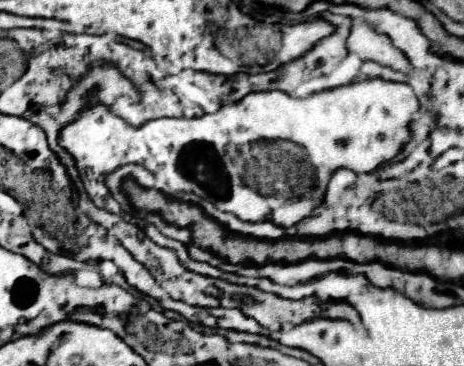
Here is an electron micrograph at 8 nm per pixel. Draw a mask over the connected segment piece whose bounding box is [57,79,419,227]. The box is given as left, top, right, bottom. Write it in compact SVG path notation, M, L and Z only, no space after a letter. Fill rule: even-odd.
M363 79L357 83L319 91L303 99L291 97L283 91L257 91L245 95L241 101L225 103L219 107L219 111L207 113L203 117L164 117L150 120L140 127L133 127L121 117L115 117L107 105L97 101L87 103L79 111L77 119L67 123L59 131L57 141L75 159L75 169L79 171L91 201L101 209L121 215L129 223L139 225L139 219L131 219L129 213L121 211L119 203L103 185L103 177L119 165L139 163L145 165L151 173L163 173L165 177L169 177L177 185L177 191L191 191L203 199L209 199L217 209L235 213L241 221L273 221L279 227L291 227L303 217L317 211L323 201L327 183L333 171L337 171L339 167L357 173L371 173L381 163L391 161L391 157L395 157L395 153L399 153L399 149L407 143L407 125L417 109L419 101L411 85L391 83L383 79ZM227 145L239 147L239 157L235 157L233 149L229 149Z

